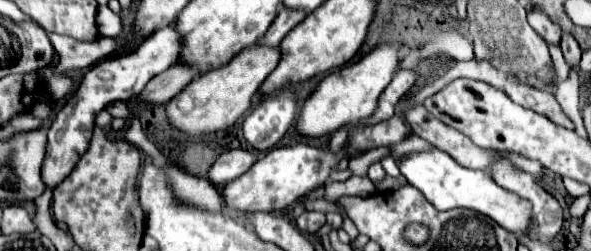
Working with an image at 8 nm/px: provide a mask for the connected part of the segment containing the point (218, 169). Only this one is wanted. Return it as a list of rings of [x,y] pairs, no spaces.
[[[243,149],[227,151],[213,163],[213,167],[209,171],[209,179],[215,185],[229,183],[229,181],[237,179],[239,175],[243,175],[247,169],[251,169],[251,165],[255,161],[257,161],[257,157],[253,153],[249,153],[249,151],[243,151]]]

